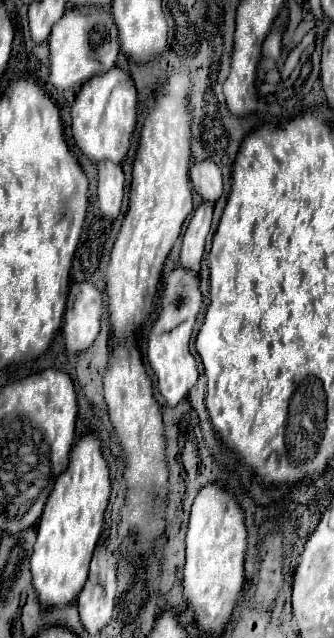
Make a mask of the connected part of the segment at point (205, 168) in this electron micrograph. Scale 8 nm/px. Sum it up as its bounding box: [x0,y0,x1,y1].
[190,162,222,202]

